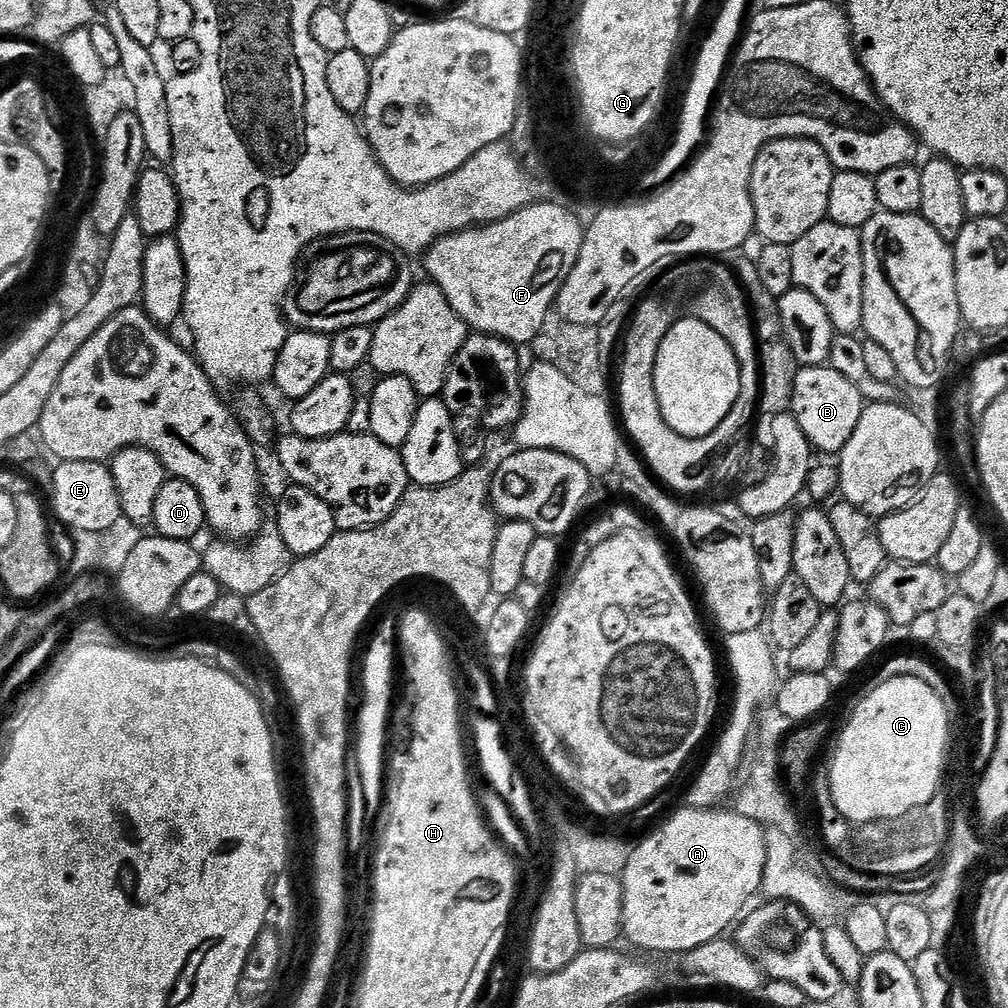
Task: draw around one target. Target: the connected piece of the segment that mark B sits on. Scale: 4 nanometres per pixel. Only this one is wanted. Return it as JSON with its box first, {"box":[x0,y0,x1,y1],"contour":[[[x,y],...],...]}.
{"box":[790,366,866,454],"contour":[[[821,366],[819,368],[801,367],[794,378],[794,398],[790,409],[792,417],[802,426],[802,434],[811,442],[817,453],[838,454],[850,442],[858,418],[862,418],[866,401],[864,395],[838,370]]]}

